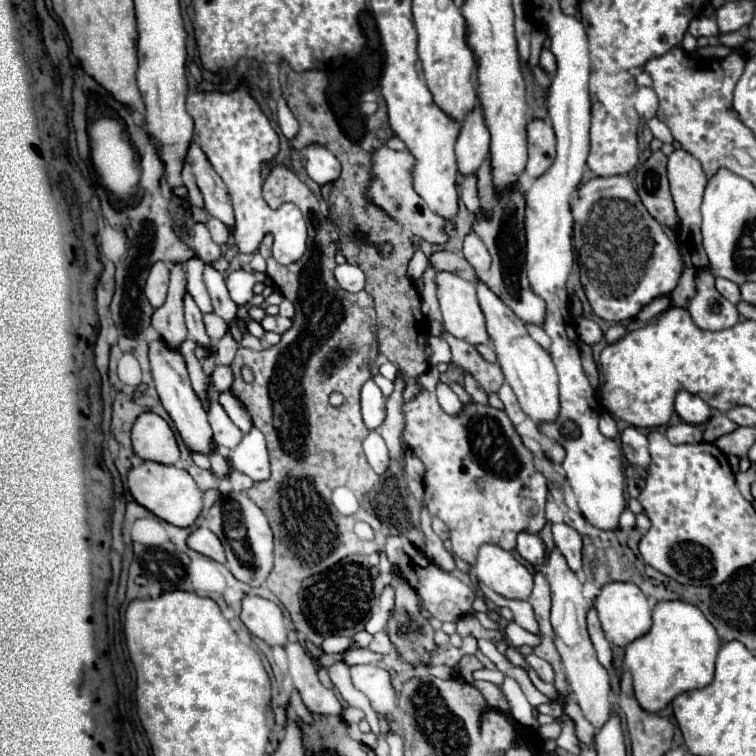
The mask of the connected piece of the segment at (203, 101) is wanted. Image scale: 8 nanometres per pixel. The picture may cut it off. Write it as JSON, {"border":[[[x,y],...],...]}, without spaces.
{"border":[[[241,86],[239,90],[235,90],[231,94],[221,94],[221,92],[189,94],[187,96],[187,110],[189,110],[189,114],[195,120],[197,144],[205,152],[205,156],[211,162],[211,166],[215,168],[215,172],[225,182],[225,186],[229,190],[229,196],[233,200],[233,208],[235,208],[235,230],[233,230],[233,236],[235,236],[235,242],[237,242],[237,246],[239,246],[239,250],[243,254],[253,254],[253,252],[257,252],[259,244],[261,244],[261,240],[264,239],[265,235],[273,234],[275,210],[271,210],[263,198],[261,170],[279,152],[279,138],[277,138],[275,130],[271,128],[267,116],[261,112],[259,104],[245,90],[245,86]]]}

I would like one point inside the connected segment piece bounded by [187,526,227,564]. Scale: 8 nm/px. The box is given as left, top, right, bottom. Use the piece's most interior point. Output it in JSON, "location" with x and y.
{"location":[203,541]}

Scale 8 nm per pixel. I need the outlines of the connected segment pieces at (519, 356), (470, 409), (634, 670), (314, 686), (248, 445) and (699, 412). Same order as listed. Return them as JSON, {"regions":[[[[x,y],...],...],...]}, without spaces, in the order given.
{"regions":[[[[477,284],[479,304],[483,308],[487,320],[487,332],[493,340],[497,362],[505,374],[507,384],[513,388],[523,412],[539,426],[541,422],[555,422],[559,416],[559,390],[557,390],[557,372],[553,368],[553,360],[547,350],[543,350],[527,332],[525,324],[497,300],[497,296],[483,284]]],[[[431,366],[417,378],[419,392],[413,400],[405,404],[405,432],[403,440],[411,452],[425,464],[425,496],[423,504],[429,512],[441,518],[451,532],[453,554],[465,560],[469,566],[475,566],[479,546],[495,544],[503,550],[513,550],[519,532],[537,534],[545,526],[545,500],[547,500],[547,482],[541,472],[535,470],[531,452],[523,446],[517,430],[503,410],[497,410],[489,404],[469,402],[455,416],[447,414],[435,396],[435,386],[439,382],[439,372]]],[[[663,600],[653,608],[651,630],[625,648],[625,666],[633,674],[635,696],[647,712],[663,710],[677,694],[705,688],[713,680],[721,640],[703,612],[683,600]]],[[[289,642],[285,646],[285,652],[289,656],[289,676],[299,690],[305,706],[309,712],[317,714],[343,714],[343,704],[337,700],[335,692],[325,688],[317,678],[317,664],[315,660],[305,652],[305,648],[299,642]]],[[[257,428],[245,434],[239,446],[231,450],[231,464],[235,470],[247,474],[255,482],[269,478],[267,446],[265,446],[263,434]]],[[[679,392],[675,398],[675,412],[681,416],[681,420],[689,424],[703,424],[711,416],[711,408],[695,394],[691,392]]]]}

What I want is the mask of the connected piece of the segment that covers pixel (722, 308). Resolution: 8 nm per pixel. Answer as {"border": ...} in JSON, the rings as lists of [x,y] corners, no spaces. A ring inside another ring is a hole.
{"border":[[[701,270],[695,278],[697,294],[691,298],[687,312],[693,322],[703,330],[725,330],[739,322],[737,306],[725,300],[717,288],[713,288],[715,278],[711,278],[709,270]]]}

